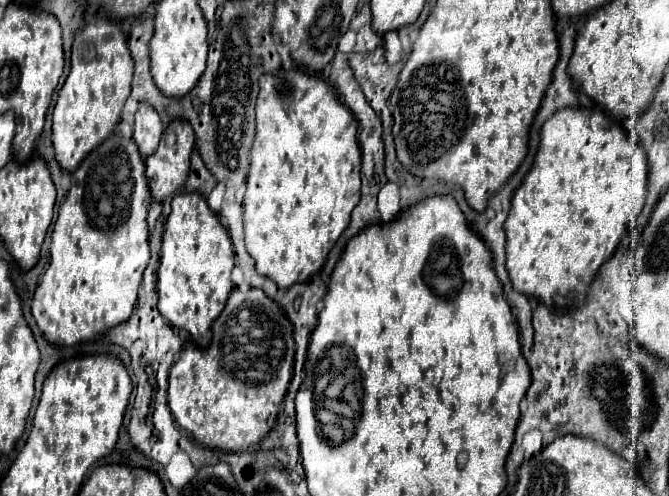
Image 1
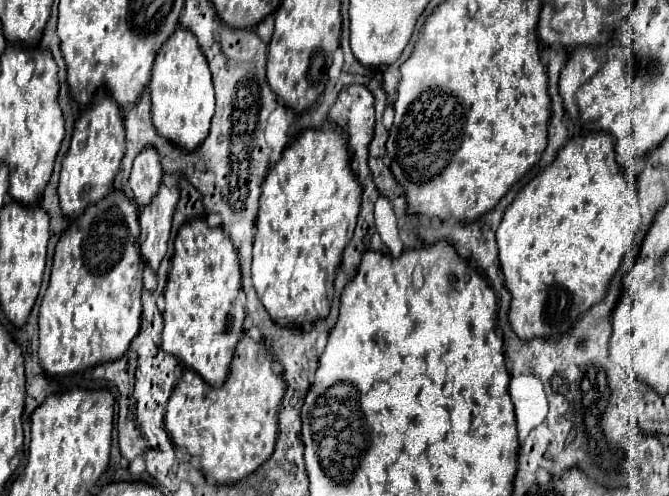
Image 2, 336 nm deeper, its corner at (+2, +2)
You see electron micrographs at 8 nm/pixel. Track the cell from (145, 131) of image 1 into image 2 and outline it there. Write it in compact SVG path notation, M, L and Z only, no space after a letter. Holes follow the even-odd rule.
M145 149L133 163L129 187L133 191L135 203L139 209L147 207L151 199L157 195L159 185L161 185L163 169L159 165L159 153L153 149Z

